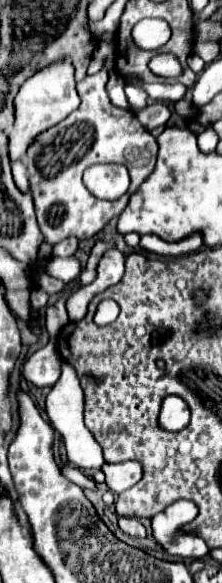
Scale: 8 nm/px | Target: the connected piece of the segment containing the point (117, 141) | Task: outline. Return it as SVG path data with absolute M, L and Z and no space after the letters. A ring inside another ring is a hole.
M108 59L96 75L88 75L76 87L80 93L80 107L70 113L60 125L44 131L36 137L26 155L26 167L30 175L30 193L36 205L36 217L46 241L56 245L66 237L90 239L112 217L118 217L130 195L144 183L154 171L158 143L138 121L130 109L120 109L110 103L106 93L108 73L114 61ZM96 163L122 163L130 171L130 189L116 201L104 201L94 197L82 183L82 173Z

